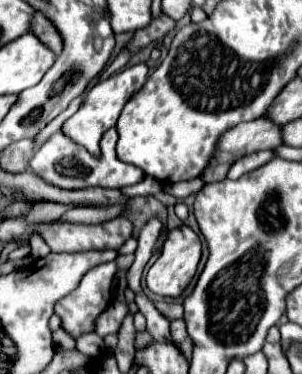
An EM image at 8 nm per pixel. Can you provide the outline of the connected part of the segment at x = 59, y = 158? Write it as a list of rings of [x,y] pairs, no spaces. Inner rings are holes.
[[[108,129],[102,137],[102,157],[96,159],[92,155],[88,155],[86,149],[82,149],[80,145],[74,145],[68,137],[64,137],[60,131],[54,133],[38,151],[36,155],[30,159],[30,169],[34,173],[38,173],[46,183],[64,187],[64,189],[80,189],[80,187],[126,187],[126,185],[134,185],[140,183],[144,179],[142,169],[138,169],[136,165],[126,165],[124,161],[118,159],[116,155],[116,141],[118,141],[118,133],[116,129]]]

